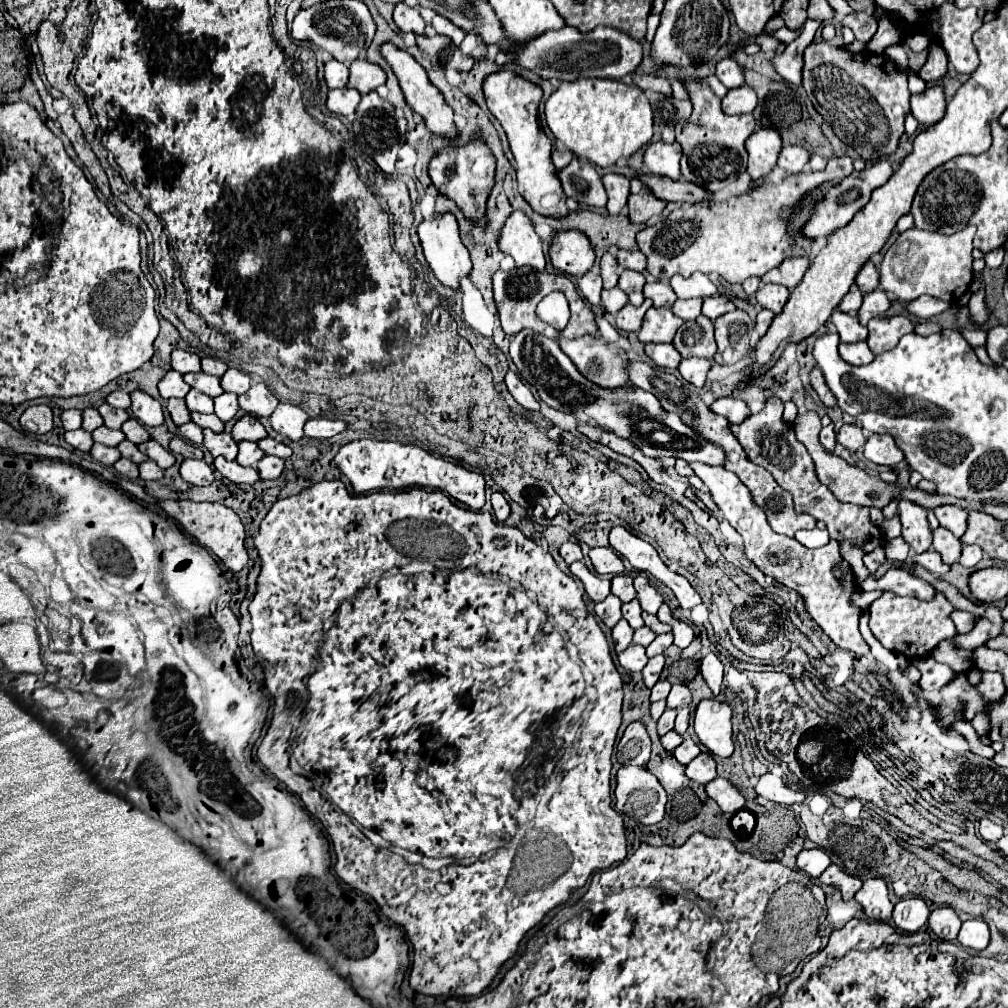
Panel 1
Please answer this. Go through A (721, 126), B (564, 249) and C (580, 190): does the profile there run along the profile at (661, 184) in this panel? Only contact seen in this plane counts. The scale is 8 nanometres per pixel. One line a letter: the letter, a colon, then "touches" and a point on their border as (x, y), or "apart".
A: touches (697, 185)
B: apart
C: apart

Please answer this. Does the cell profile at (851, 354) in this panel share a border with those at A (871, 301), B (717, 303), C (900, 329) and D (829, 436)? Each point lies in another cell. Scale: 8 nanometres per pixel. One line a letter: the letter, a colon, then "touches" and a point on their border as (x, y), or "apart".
A: apart
B: apart
C: touches (869, 347)
D: apart

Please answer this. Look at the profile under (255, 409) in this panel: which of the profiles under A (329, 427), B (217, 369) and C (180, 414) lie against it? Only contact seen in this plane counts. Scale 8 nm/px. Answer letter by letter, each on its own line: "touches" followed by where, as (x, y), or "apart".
A: apart
B: apart
C: apart

